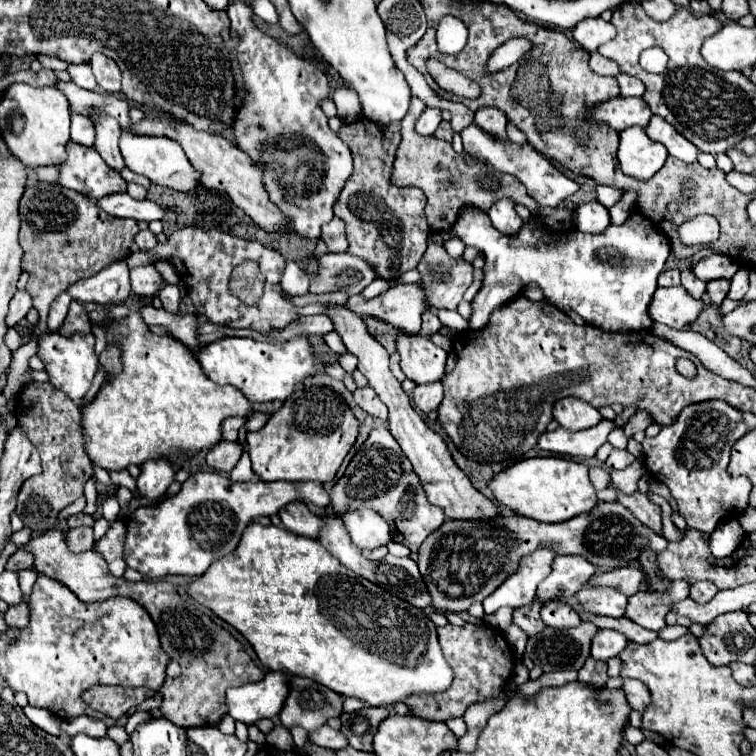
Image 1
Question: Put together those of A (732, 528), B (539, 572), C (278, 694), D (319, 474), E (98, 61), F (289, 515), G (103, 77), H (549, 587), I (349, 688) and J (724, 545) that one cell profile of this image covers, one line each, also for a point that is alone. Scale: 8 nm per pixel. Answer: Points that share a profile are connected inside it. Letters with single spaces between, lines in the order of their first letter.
A J
B
C
D
E G
F
H
I

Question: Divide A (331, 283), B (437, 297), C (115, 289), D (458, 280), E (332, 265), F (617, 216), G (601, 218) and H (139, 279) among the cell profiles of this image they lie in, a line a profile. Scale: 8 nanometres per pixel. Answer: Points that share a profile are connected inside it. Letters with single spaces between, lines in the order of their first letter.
A E
B D
C
F
G
H

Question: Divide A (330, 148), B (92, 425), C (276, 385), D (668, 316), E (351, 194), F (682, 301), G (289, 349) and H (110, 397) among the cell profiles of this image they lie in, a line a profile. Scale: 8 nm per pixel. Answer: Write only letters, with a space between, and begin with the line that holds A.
A
B H
C G
D F
E

